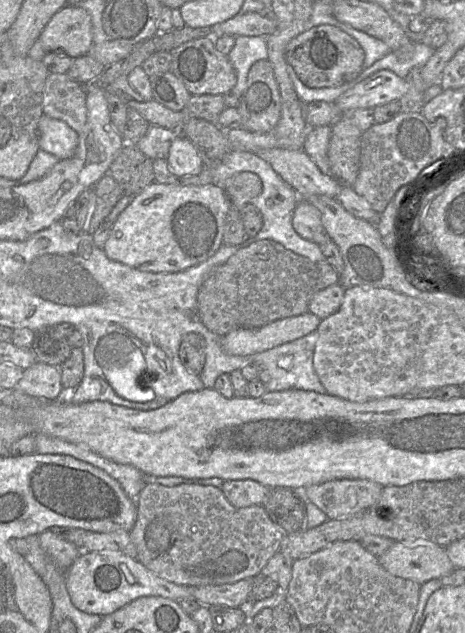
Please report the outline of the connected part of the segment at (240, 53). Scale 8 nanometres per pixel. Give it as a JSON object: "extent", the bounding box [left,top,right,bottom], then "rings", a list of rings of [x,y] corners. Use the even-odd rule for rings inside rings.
{"extent":[227,36,268,96],"rings":[[[235,36],[235,45],[227,56],[233,66],[237,81],[232,89],[242,96],[251,66],[268,58],[268,36]]]}

